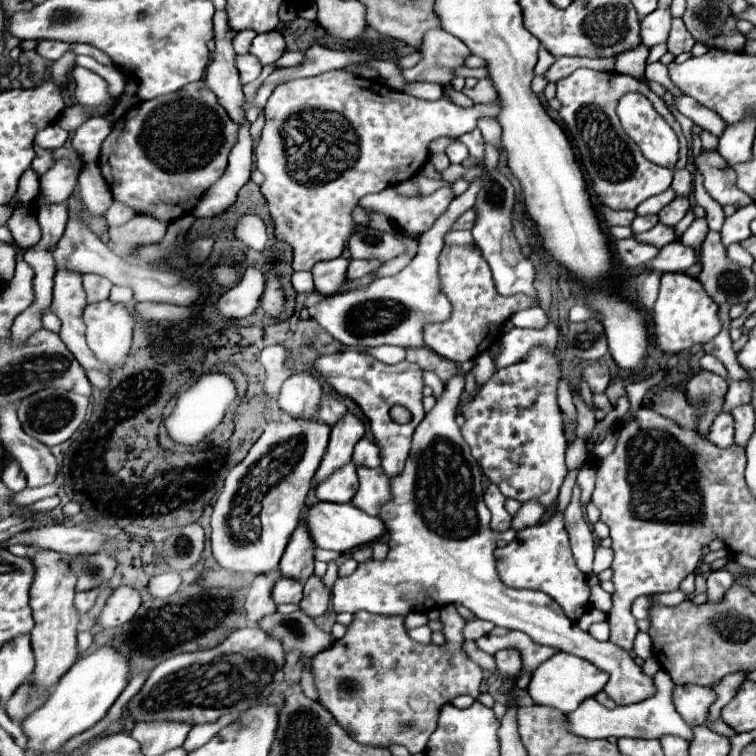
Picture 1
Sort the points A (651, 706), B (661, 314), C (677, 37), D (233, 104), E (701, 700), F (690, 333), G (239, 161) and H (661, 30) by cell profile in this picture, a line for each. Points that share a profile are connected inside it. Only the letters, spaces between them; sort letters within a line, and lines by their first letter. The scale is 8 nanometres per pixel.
A
B F
C
D
E
G
H

